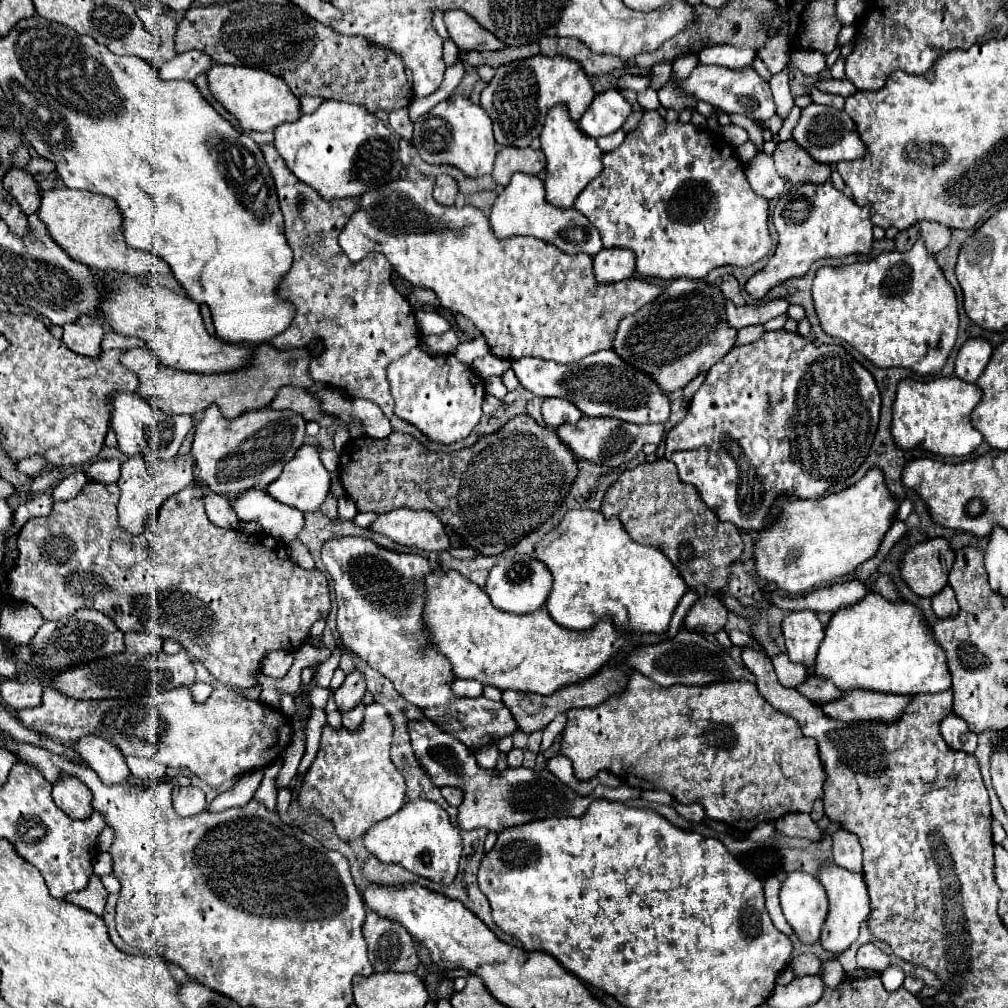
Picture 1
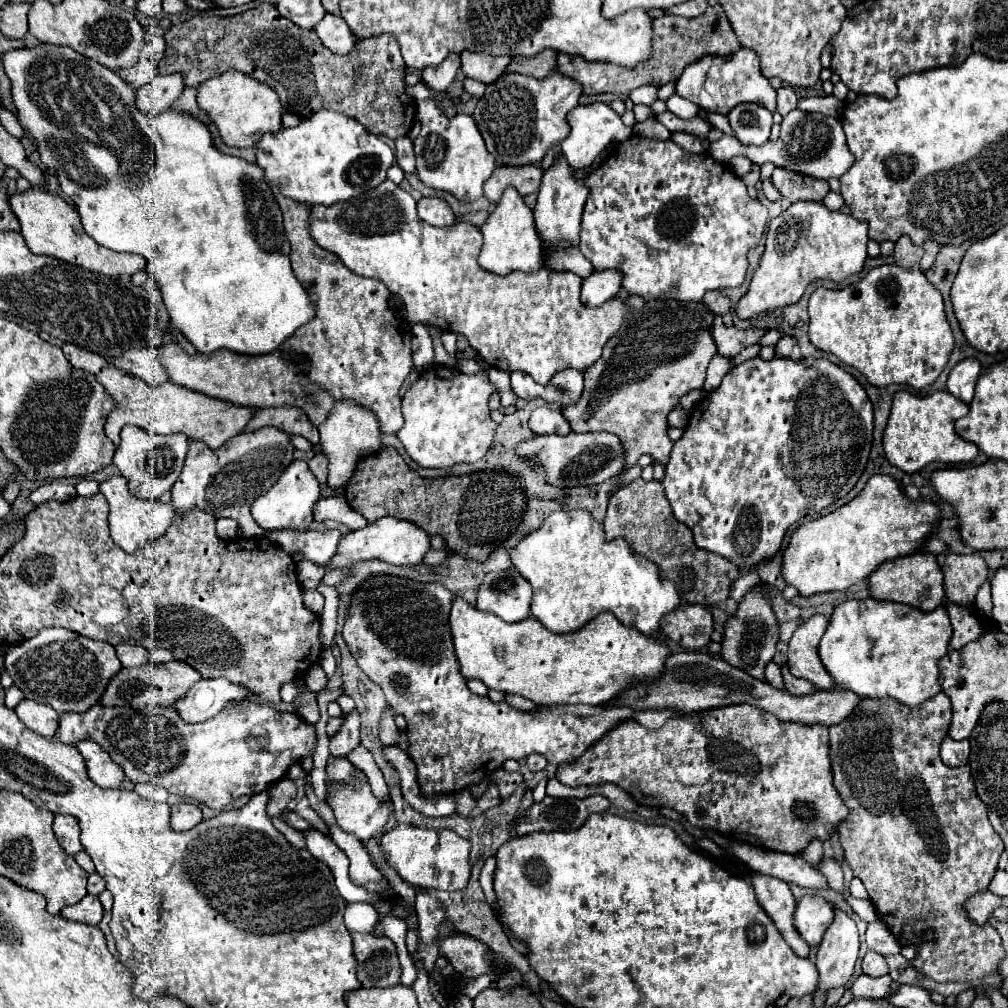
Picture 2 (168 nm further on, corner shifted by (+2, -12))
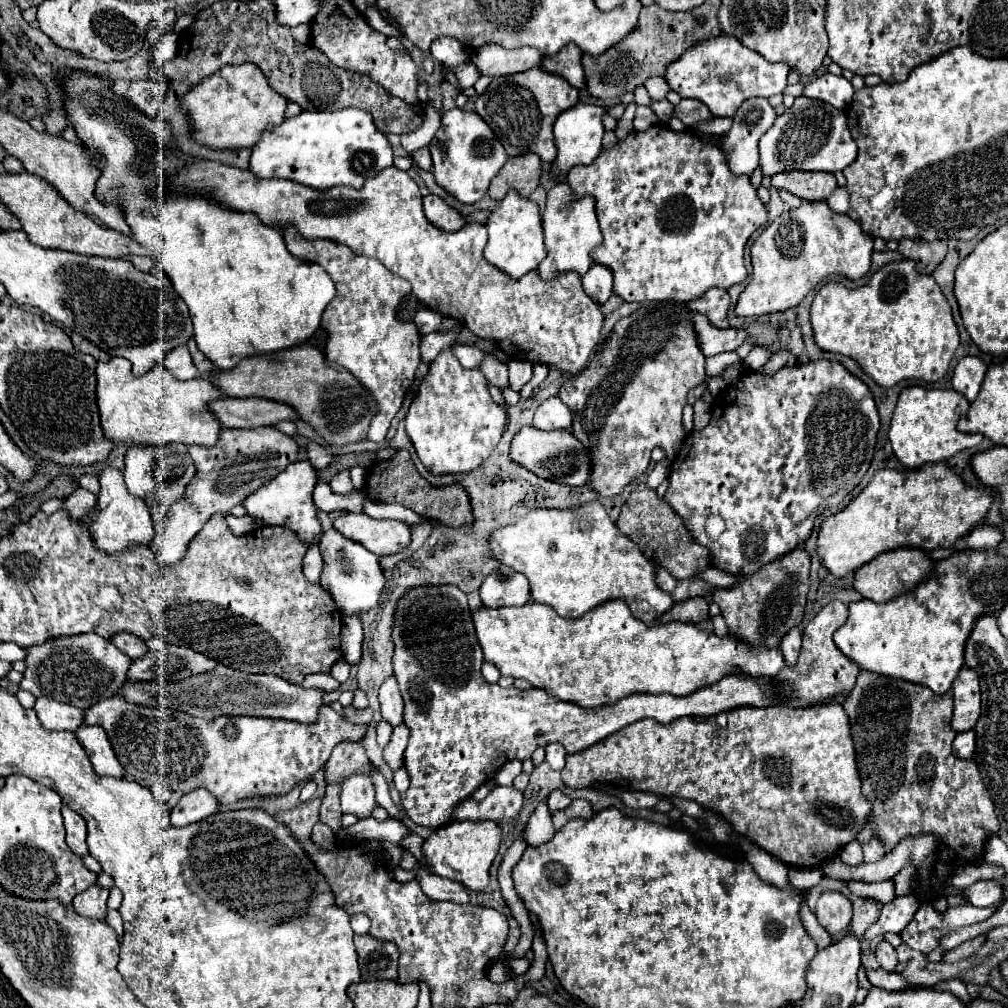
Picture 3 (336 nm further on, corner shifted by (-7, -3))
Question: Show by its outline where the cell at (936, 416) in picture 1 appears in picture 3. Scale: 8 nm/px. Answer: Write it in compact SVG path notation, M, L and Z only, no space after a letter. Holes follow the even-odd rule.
M905 387L899 395L897 407L893 411L889 441L895 457L911 469L923 463L939 463L955 453L977 447L983 441L981 433L961 433L957 431L957 421L969 411L969 401L955 389L925 389L925 387Z

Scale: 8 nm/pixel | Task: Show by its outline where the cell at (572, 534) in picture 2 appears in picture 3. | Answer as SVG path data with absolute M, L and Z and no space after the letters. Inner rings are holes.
M589 501L575 509L533 509L521 521L497 529L489 543L493 555L503 565L521 571L529 579L533 601L551 605L561 617L575 619L609 599L623 599L637 619L643 623L655 623L675 603L671 593L657 585L655 565L641 555L639 547L627 535L617 531L617 525L609 519L599 501Z

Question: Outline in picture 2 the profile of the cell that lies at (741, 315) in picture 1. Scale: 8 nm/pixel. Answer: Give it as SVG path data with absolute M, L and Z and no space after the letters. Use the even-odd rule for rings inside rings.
M716 316L712 320L712 340L716 340L716 352L724 358L736 356L742 348L758 344L758 340L764 336L764 330L752 328L752 330L738 330L734 326L726 328L722 324L722 318Z

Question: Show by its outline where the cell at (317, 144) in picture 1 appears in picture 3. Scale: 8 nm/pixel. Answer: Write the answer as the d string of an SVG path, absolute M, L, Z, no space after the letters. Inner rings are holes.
M345 107L339 111L303 111L297 117L285 119L277 127L263 131L263 137L253 145L251 153L251 173L259 179L289 179L313 189L331 189L331 187L355 187L361 189L377 171L393 165L393 149L385 133L381 133L371 115Z

